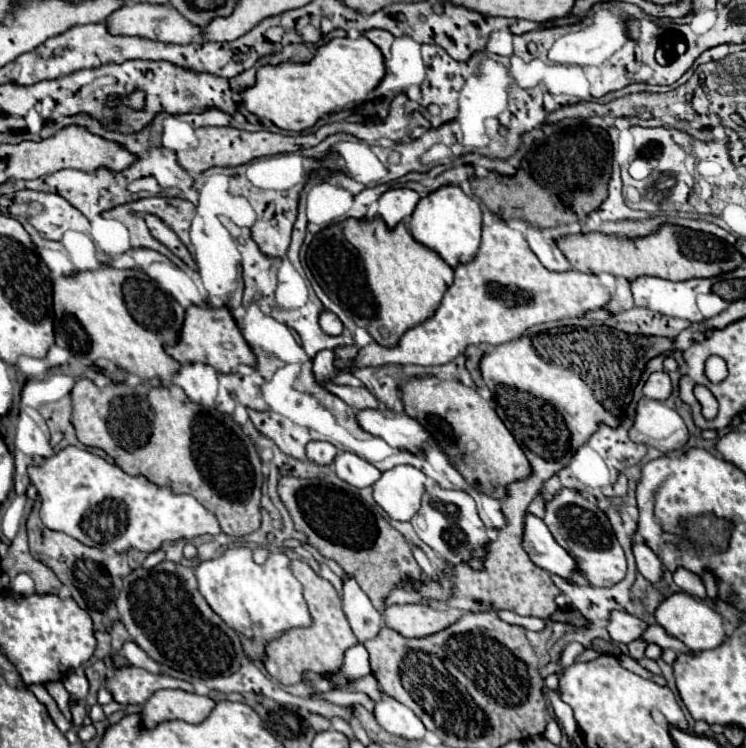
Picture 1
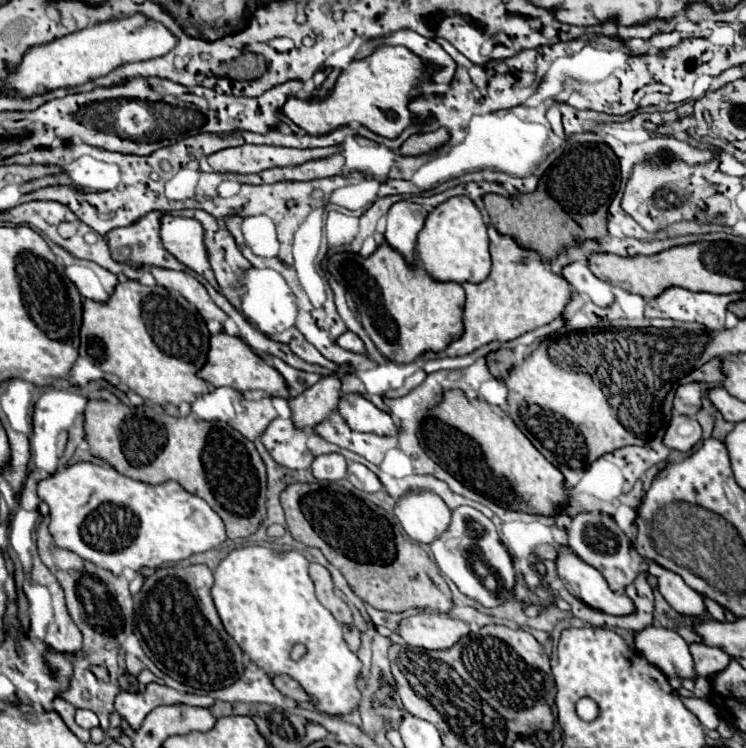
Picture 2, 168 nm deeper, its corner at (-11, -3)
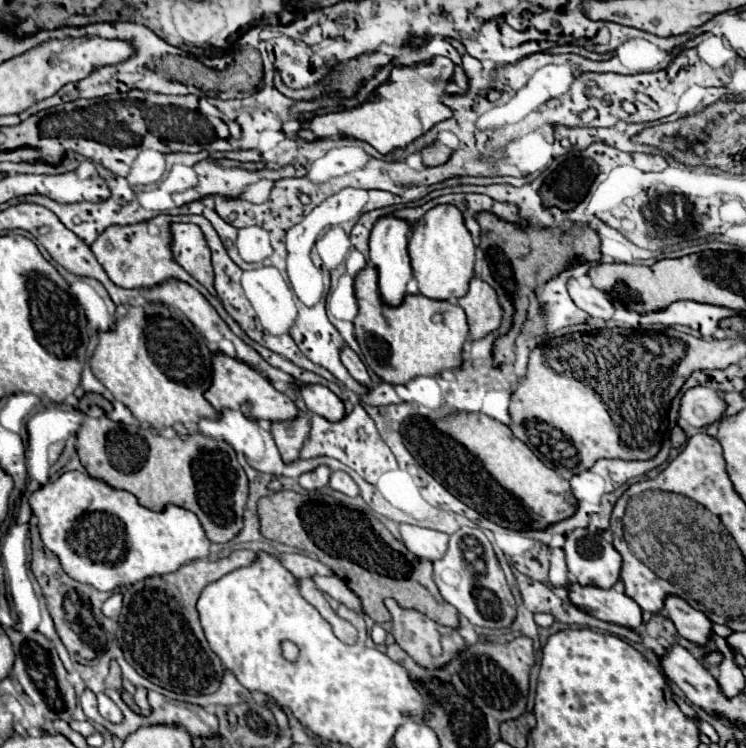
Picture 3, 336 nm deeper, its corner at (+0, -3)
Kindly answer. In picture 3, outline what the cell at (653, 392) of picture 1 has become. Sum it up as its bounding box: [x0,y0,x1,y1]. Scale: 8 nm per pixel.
[680,388,726,428]

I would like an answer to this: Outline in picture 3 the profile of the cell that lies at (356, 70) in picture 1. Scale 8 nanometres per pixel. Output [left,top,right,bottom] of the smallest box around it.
[308,56,454,156]

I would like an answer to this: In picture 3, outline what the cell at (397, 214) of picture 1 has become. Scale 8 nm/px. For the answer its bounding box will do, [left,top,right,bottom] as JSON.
[370,216,412,306]

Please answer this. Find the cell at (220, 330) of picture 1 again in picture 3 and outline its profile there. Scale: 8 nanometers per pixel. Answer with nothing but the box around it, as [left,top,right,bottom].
[204,354,298,422]

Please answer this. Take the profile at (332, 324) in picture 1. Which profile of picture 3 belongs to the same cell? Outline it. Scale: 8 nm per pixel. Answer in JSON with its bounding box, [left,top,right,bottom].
[342,346,372,390]

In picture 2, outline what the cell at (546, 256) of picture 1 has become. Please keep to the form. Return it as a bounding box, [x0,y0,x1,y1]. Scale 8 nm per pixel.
[563,262,613,306]

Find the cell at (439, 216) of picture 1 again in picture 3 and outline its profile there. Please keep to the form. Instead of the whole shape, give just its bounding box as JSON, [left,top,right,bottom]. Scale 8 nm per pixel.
[408,204,474,302]

